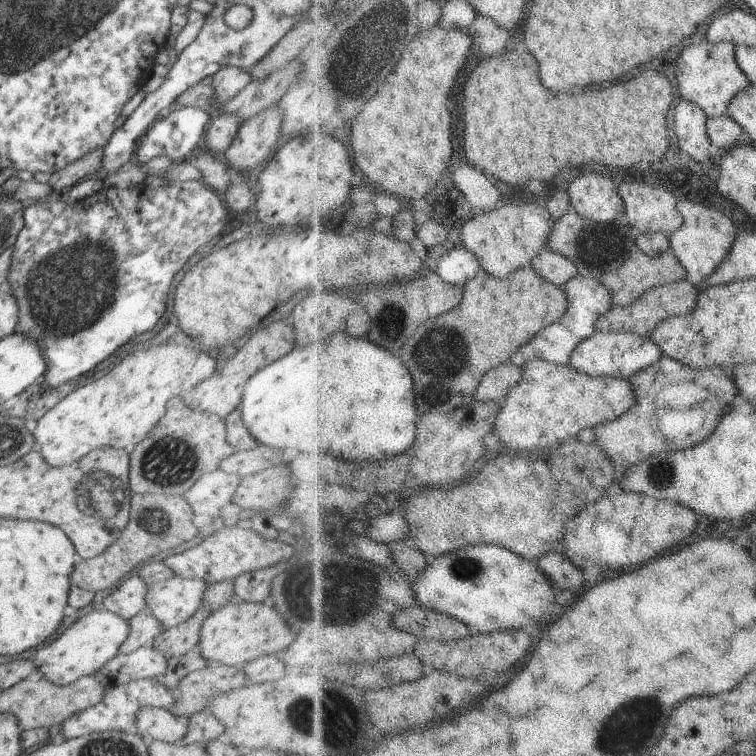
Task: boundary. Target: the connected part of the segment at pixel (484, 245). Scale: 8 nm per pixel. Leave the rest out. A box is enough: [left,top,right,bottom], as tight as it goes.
[462,198,557,279]

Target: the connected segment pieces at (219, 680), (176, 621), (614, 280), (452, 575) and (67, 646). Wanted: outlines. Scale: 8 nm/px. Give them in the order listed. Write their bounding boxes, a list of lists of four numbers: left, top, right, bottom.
[[171,662,244,719],[144,575,208,629],[601,250,689,308],[414,546,556,634],[34,607,130,685]]

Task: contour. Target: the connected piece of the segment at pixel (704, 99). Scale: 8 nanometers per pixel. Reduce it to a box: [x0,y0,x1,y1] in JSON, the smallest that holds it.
[678,39,753,118]

